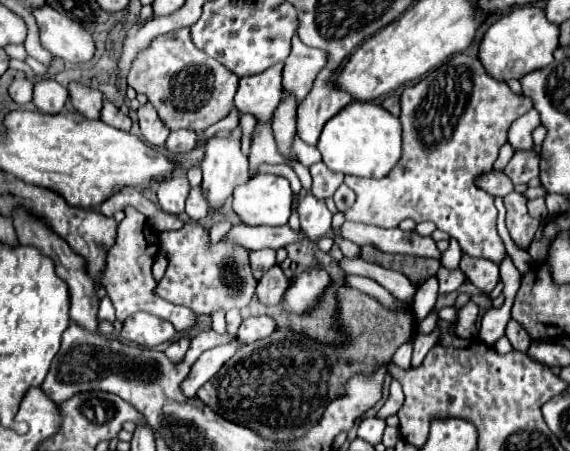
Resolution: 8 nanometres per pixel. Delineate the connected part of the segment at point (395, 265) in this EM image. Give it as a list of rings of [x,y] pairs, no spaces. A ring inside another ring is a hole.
[[[369,245],[361,247],[361,259],[369,261],[369,263],[383,265],[385,269],[405,271],[405,275],[409,277],[409,281],[415,287],[423,285],[439,269],[437,259],[423,259],[423,257],[413,257],[413,255],[389,255],[389,253],[383,253],[383,251],[369,247]]]

